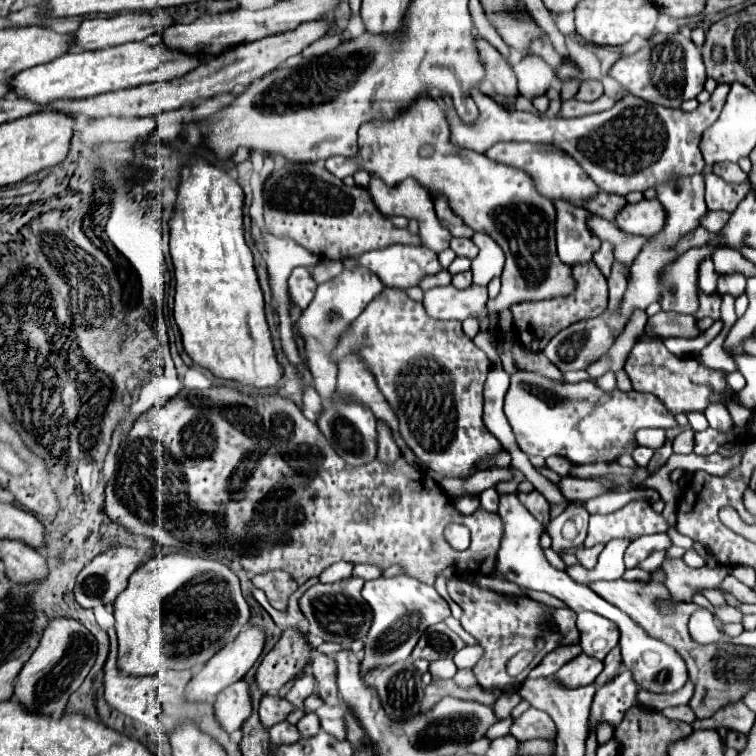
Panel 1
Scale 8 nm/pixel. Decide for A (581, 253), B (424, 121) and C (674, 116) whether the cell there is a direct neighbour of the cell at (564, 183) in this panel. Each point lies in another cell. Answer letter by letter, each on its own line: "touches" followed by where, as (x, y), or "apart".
A: touches (568, 200)
B: touches (520, 170)
C: touches (552, 146)

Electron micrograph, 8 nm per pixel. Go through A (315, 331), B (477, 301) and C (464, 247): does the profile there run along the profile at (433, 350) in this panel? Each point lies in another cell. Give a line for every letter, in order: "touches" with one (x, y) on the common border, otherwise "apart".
A: touches (351, 322)
B: touches (435, 318)
C: apart

